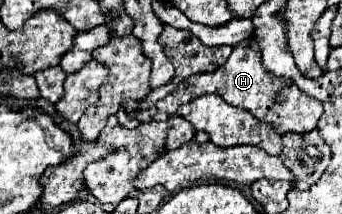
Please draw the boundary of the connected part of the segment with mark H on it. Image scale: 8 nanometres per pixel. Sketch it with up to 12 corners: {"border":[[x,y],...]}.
{"border":[[254,38],[220,68],[172,88],[174,114],[214,92],[278,134],[310,132],[322,102],[262,66]]}

